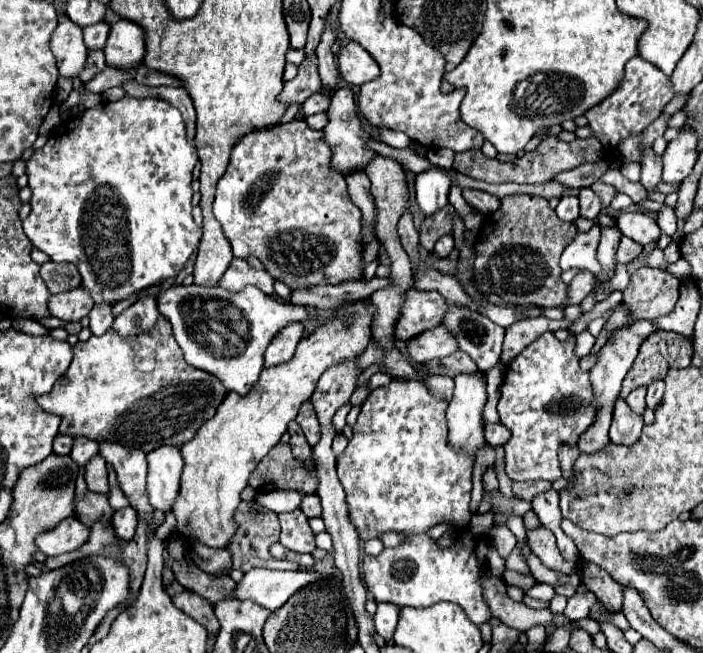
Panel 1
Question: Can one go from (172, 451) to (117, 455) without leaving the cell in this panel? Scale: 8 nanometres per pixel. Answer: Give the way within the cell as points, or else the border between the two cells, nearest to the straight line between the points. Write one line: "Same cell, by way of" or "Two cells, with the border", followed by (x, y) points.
Two cells, with the border (146, 453), (146, 461), (148, 464), (148, 472), (146, 475), (146, 489), (149, 502), (151, 503), (151, 506), (154, 509)

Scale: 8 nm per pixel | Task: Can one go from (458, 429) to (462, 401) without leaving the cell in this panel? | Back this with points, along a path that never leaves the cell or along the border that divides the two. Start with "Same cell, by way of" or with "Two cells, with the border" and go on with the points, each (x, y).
Same cell, by way of (460, 415)

